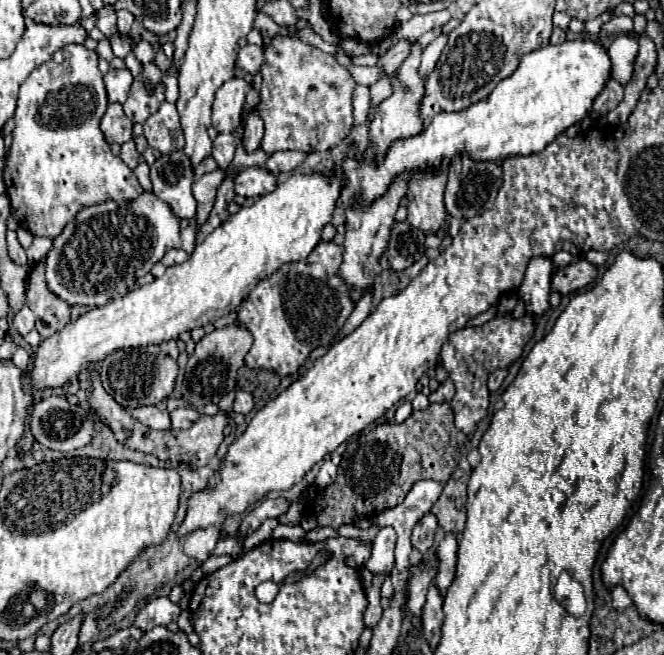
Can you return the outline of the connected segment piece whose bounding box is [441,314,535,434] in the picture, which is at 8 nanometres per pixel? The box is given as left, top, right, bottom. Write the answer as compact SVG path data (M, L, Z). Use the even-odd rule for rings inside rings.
M507 314L507 316L493 318L491 322L487 322L483 326L457 330L447 340L447 344L441 350L441 362L457 388L457 394L451 400L451 408L455 412L455 426L461 432L471 434L475 430L477 422L481 418L485 418L487 406L489 406L489 392L485 386L487 376L497 368L513 364L519 356L522 356L525 344L533 336L533 330L535 330L533 318L523 316L523 318L515 320L511 314Z

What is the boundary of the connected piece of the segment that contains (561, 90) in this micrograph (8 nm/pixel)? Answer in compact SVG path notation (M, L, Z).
M565 40L533 50L521 58L517 70L501 80L485 100L463 112L437 114L421 134L395 142L383 164L363 164L357 158L345 158L337 168L345 176L339 206L351 206L351 198L359 204L369 204L387 190L391 178L399 172L437 168L457 152L465 152L475 160L503 160L515 154L541 152L569 126L589 116L593 100L603 92L607 78L611 78L609 54L597 40Z

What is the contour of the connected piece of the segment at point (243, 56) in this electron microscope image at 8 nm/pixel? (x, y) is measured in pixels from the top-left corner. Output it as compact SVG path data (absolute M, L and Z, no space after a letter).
M247 44L243 46L243 50L239 50L237 56L237 66L247 72L247 74L257 74L261 70L263 64L263 46L253 46Z

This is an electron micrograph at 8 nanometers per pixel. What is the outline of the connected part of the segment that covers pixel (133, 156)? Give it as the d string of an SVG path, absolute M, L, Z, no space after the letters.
M129 140L129 142L125 142L125 144L121 146L119 158L121 158L129 168L135 168L135 166L137 166L139 154L137 154L137 150L135 150L135 142L133 142L133 140Z

